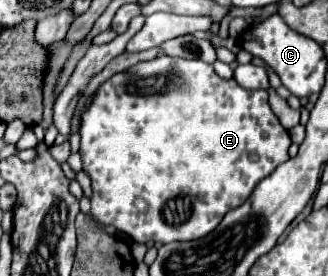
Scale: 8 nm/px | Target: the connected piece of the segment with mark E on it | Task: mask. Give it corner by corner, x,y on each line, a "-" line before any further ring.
157,55
151,61
143,61
137,63
135,67
123,71
123,73
115,73
111,79
107,79
105,83
99,85
99,89
93,95
91,105
87,107
87,111
81,117
81,161
83,161
83,171
89,175
91,179
91,187
93,187
93,195
91,195
91,213
93,217
103,223
103,225
113,225
117,227
117,231
129,235
133,241
137,243
171,243
171,241
193,241
193,239
201,239
207,233
211,233
223,219
223,215
229,209
239,207
255,189
255,185
271,175
271,171
285,163
289,159
289,145
291,145
291,137
287,133
287,129
279,123
279,119
273,115
269,103
267,103
267,91
263,89
243,89
235,79
227,79
225,83
221,81
223,77
219,77
213,71
213,65
209,63
201,63
199,59
181,59
181,57
167,57
167,55

